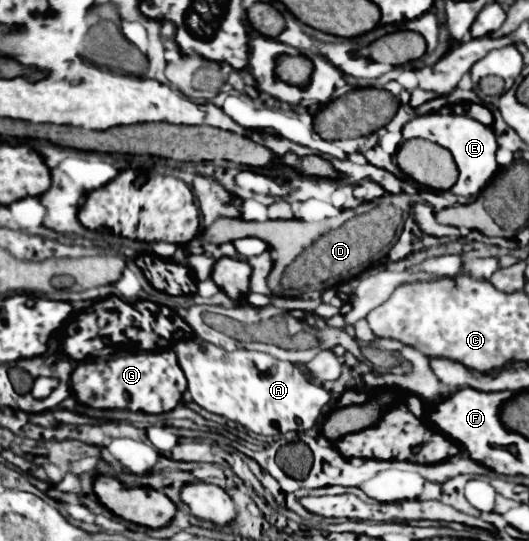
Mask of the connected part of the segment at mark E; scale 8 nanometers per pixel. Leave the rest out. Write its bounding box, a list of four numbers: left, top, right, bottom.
[403,113,499,197]

